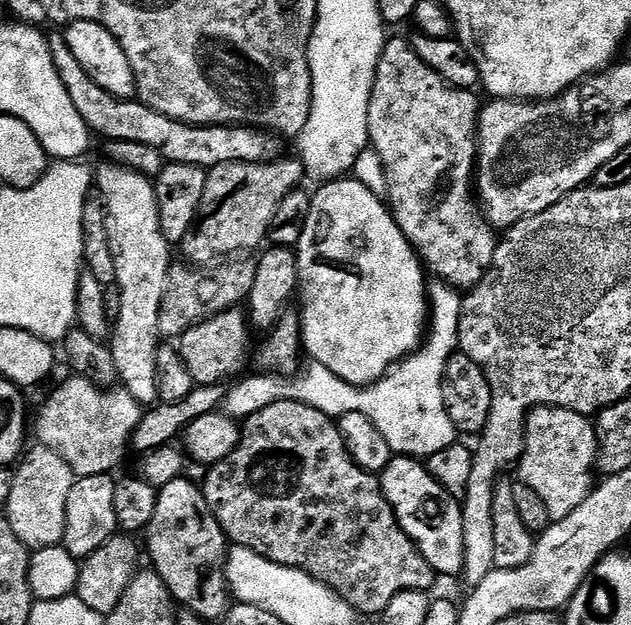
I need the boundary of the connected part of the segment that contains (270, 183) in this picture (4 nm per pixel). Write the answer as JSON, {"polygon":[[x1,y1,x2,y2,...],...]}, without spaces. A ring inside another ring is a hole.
{"polygon":[[281,158,268,164,234,162,209,168,207,173,199,217,182,241,183,259,192,266,212,266,225,258,235,257,232,255,243,248,259,249,259,244,268,240,268,231,274,222,274,214,278,214,278,206,282,206,284,199,306,180,304,166,296,158]]}

